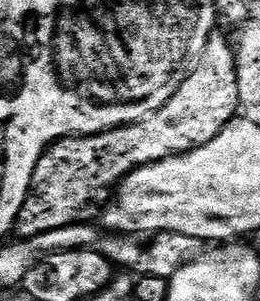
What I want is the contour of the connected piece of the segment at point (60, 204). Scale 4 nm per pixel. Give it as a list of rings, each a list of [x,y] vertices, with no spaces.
[[[211,35],[204,51],[198,54],[198,63],[182,80],[182,86],[152,115],[131,125],[121,125],[118,129],[109,129],[103,133],[93,133],[87,137],[64,137],[54,142],[36,163],[36,171],[32,175],[32,183],[24,203],[20,207],[20,215],[16,222],[16,233],[25,239],[60,227],[89,222],[99,216],[100,210],[111,200],[112,191],[117,190],[124,178],[132,171],[193,149],[204,147],[224,131],[224,127],[239,116],[240,87],[236,79],[236,59],[234,46],[219,35]]]

